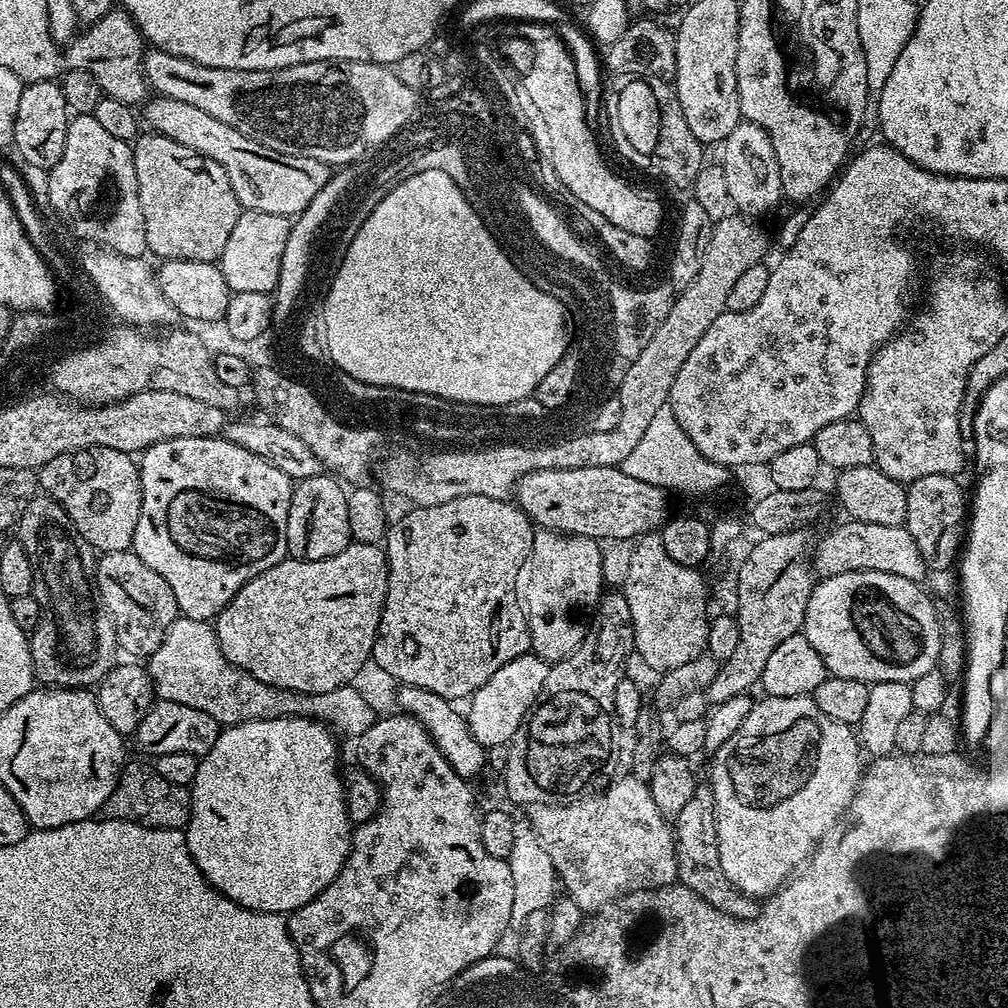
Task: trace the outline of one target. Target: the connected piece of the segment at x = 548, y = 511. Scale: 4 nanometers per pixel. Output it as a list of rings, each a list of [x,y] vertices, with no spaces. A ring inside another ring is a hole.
[[[623,467],[619,468],[579,468],[578,470],[534,470],[530,474],[526,474],[516,483],[514,489],[514,500],[518,507],[528,515],[528,519],[533,525],[539,526],[541,529],[549,532],[558,532],[561,534],[571,534],[574,536],[585,536],[594,541],[602,541],[606,539],[624,539],[635,541],[637,538],[655,533],[657,529],[663,525],[664,521],[669,519],[668,512],[668,496],[669,493],[658,487],[656,484],[647,484],[646,482],[638,482],[638,478],[630,478],[630,474],[626,474]]]

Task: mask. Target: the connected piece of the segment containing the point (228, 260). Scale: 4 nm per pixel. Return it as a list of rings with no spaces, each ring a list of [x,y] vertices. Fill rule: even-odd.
[[[241,211],[238,222],[234,222],[234,231],[226,241],[226,250],[222,250],[218,261],[220,273],[226,278],[232,292],[258,290],[269,294],[275,293],[292,223],[289,217],[282,214]]]

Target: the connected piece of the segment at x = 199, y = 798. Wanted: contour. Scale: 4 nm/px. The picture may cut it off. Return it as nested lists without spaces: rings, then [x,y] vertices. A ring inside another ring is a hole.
[[[283,716],[282,718],[266,718],[265,720],[247,720],[241,724],[227,725],[221,731],[218,742],[210,746],[205,756],[199,757],[198,774],[192,779],[190,795],[192,797],[192,813],[187,828],[183,829],[186,846],[198,866],[198,870],[208,880],[208,885],[216,888],[226,898],[238,902],[238,906],[249,908],[255,912],[278,912],[290,914],[306,902],[310,902],[344,868],[350,847],[350,821],[348,806],[341,773],[336,770],[337,737],[316,720],[307,720],[305,716]]]

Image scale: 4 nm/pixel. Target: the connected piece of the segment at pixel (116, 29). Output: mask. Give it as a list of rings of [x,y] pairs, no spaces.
[[[113,10],[107,12],[101,20],[96,21],[94,31],[96,31],[96,60],[87,61],[86,67],[94,74],[101,93],[118,102],[139,105],[149,95],[150,89],[148,83],[144,81],[142,70],[146,41],[141,36],[139,28],[136,27],[136,23],[127,12]]]

